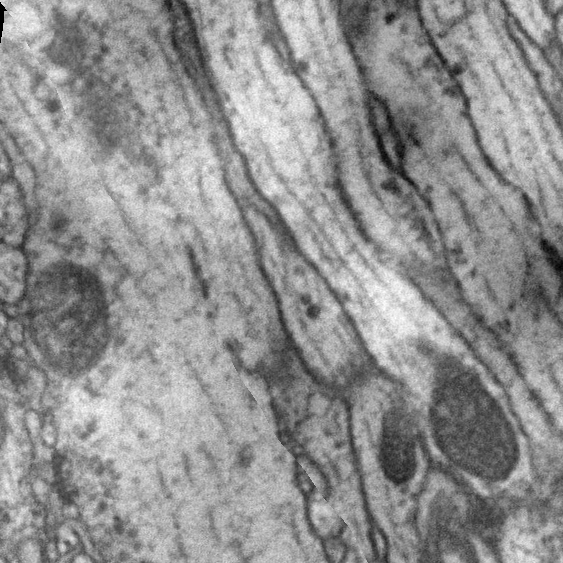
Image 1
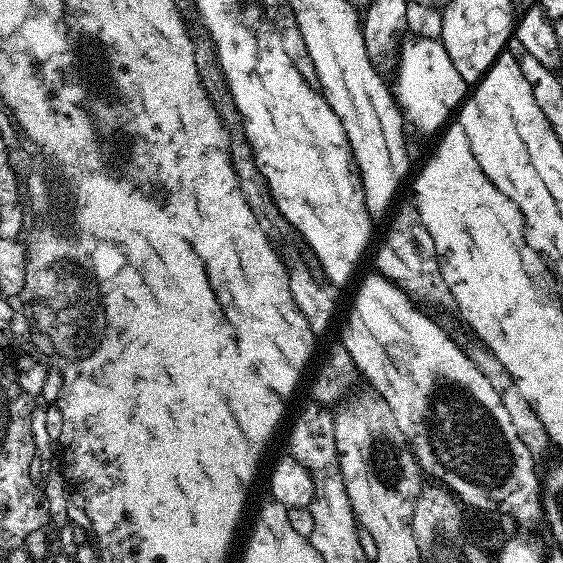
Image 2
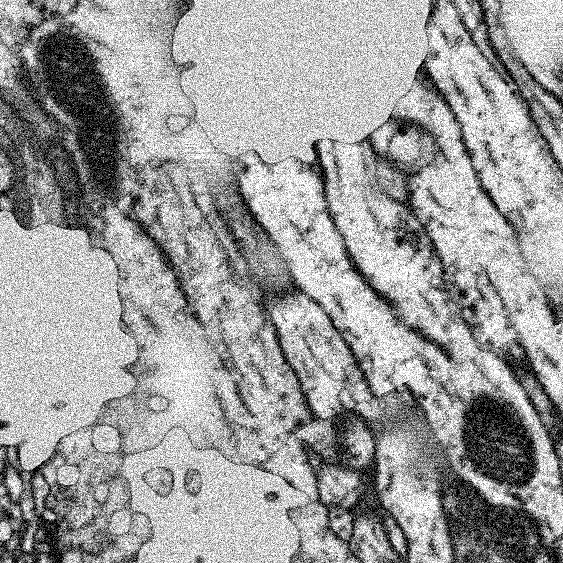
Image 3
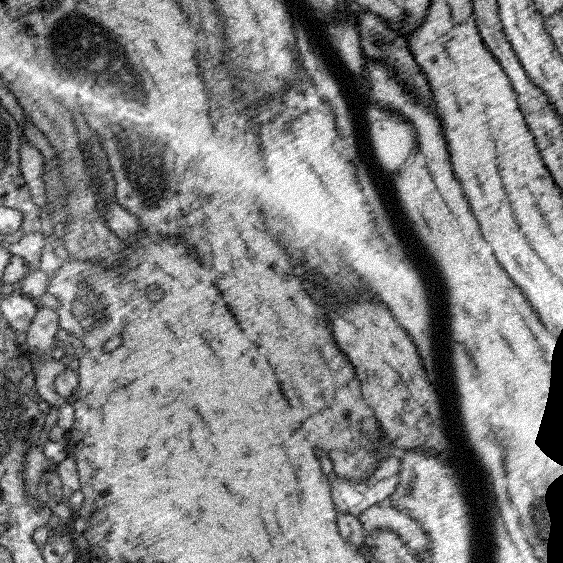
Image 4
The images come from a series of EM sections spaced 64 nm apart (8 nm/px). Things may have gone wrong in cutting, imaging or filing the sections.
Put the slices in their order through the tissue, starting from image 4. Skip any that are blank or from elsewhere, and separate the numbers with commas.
4, 3, 2, 1

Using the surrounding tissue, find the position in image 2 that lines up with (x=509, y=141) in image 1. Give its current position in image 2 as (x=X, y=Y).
(x=504, y=150)

